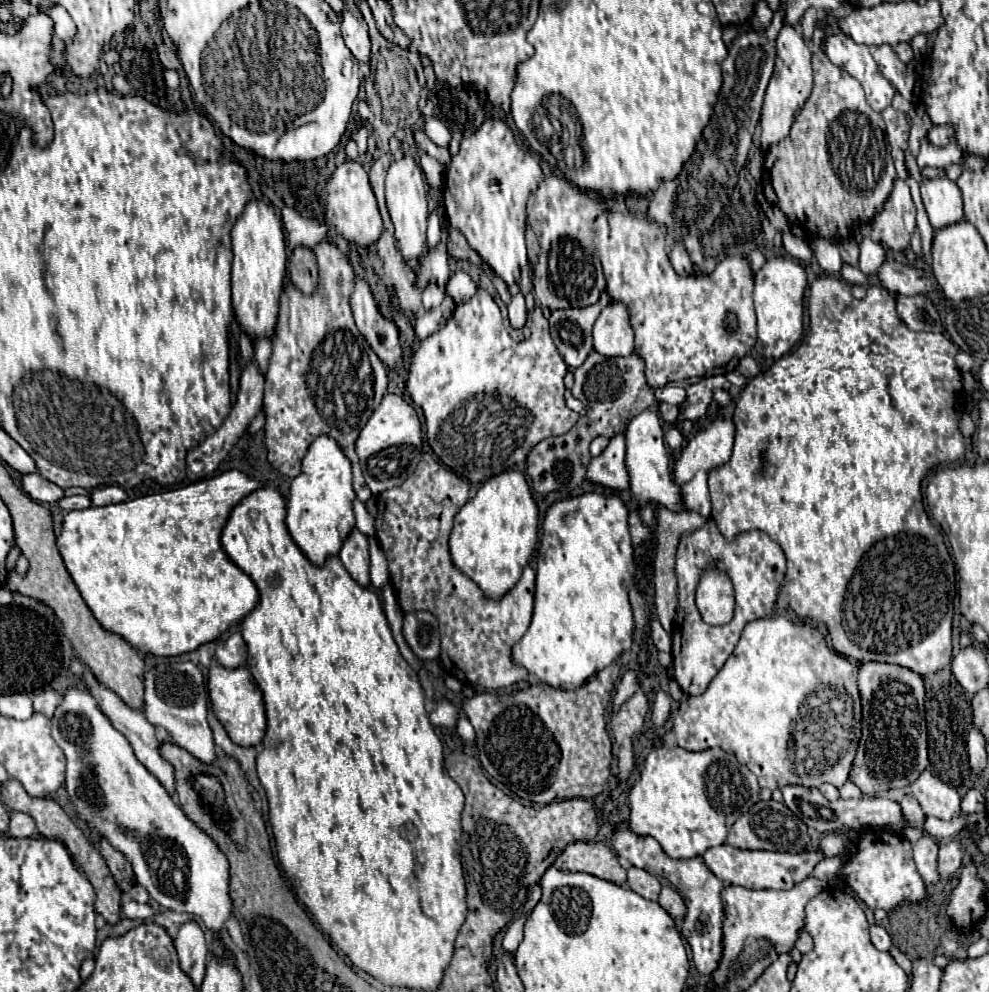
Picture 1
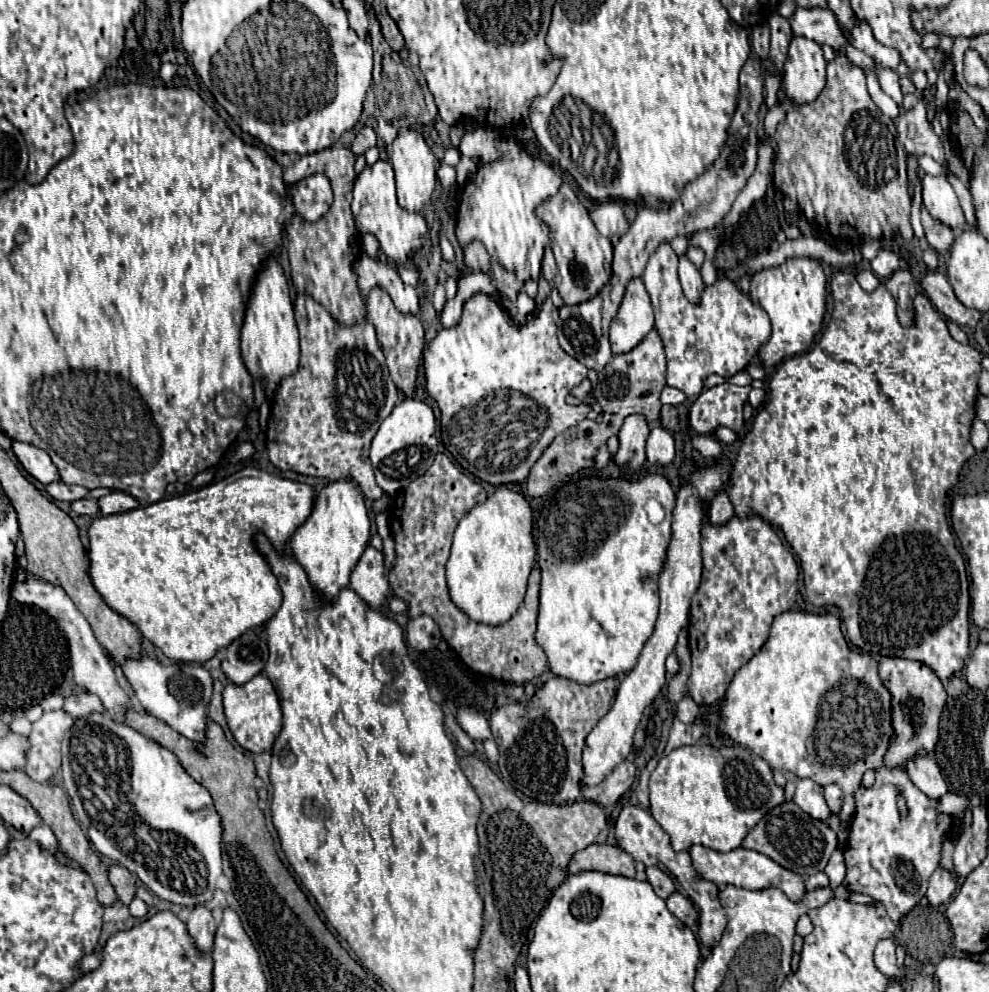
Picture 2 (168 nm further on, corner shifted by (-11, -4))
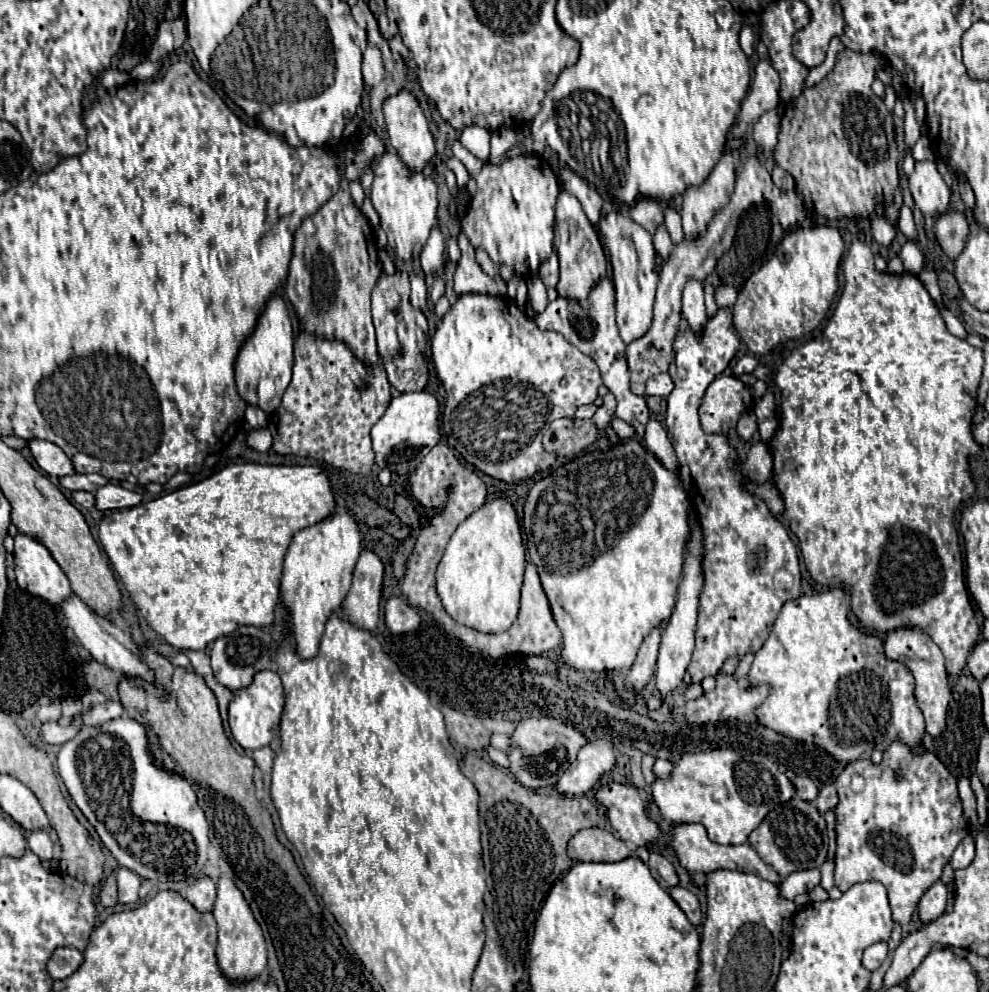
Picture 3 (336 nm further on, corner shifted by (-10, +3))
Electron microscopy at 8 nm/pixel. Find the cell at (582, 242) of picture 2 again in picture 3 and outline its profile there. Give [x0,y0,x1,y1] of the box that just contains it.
[554,192,606,300]

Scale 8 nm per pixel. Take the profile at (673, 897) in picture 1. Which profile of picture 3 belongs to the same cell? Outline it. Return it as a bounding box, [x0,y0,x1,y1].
[668,886,702,926]

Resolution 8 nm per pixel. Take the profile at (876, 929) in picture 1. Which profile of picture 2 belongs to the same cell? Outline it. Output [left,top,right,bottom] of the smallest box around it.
[875,939,935,976]

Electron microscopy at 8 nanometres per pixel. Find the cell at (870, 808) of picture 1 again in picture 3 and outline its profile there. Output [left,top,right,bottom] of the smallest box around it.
[792,776,818,802]

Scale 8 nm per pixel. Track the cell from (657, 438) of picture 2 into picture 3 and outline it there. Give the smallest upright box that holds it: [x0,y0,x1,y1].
[644,420,678,470]

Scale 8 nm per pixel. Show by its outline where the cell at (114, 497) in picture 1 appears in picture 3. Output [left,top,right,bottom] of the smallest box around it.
[96,484,142,510]

